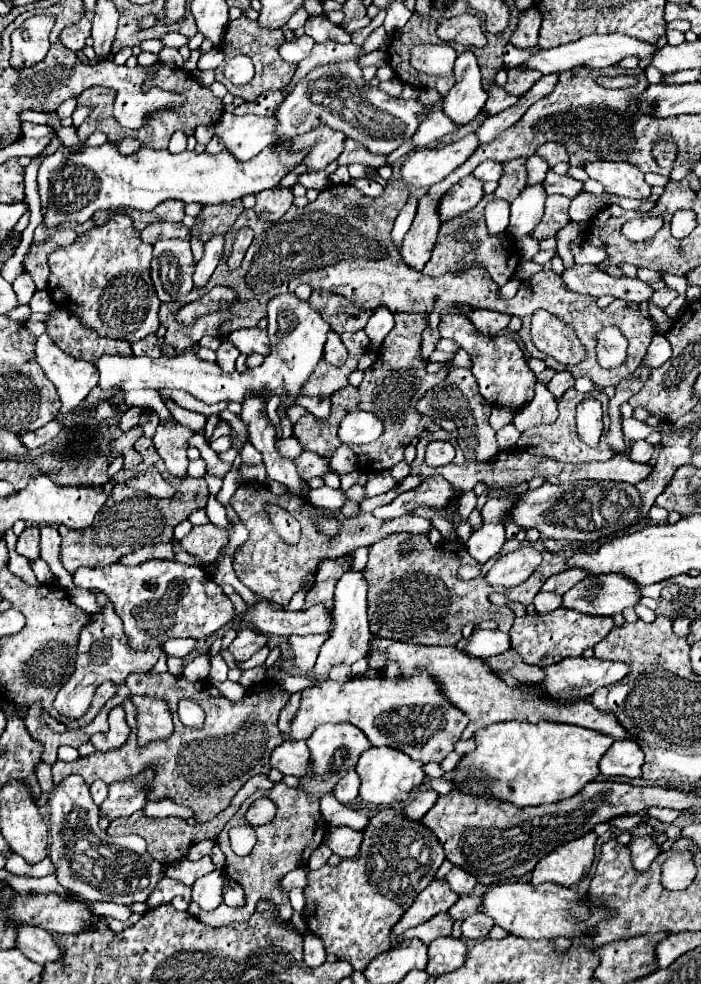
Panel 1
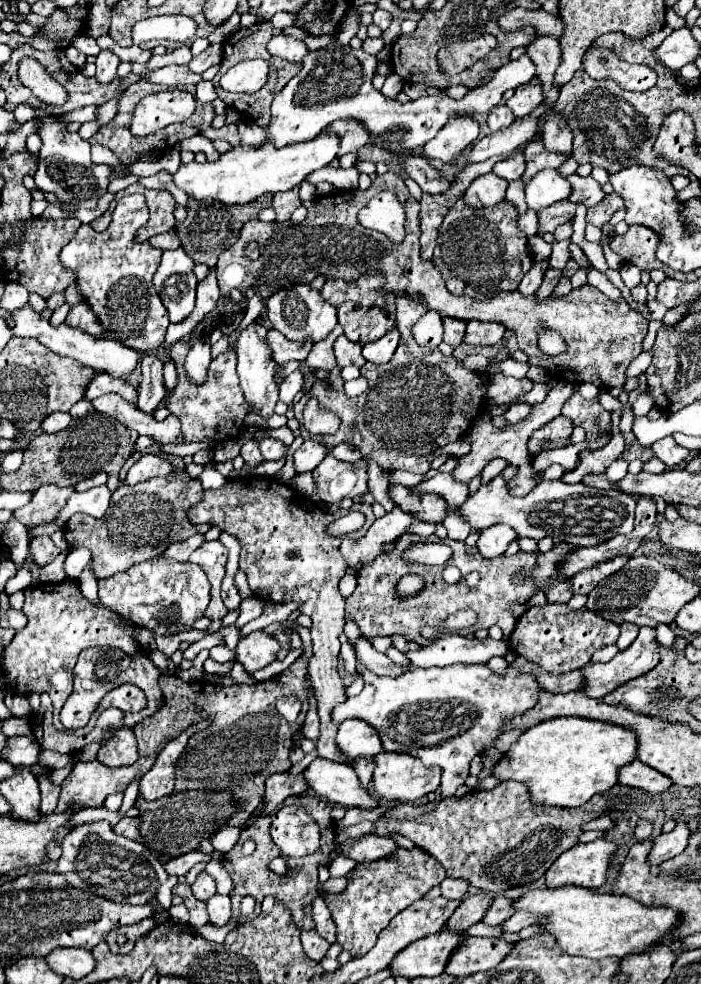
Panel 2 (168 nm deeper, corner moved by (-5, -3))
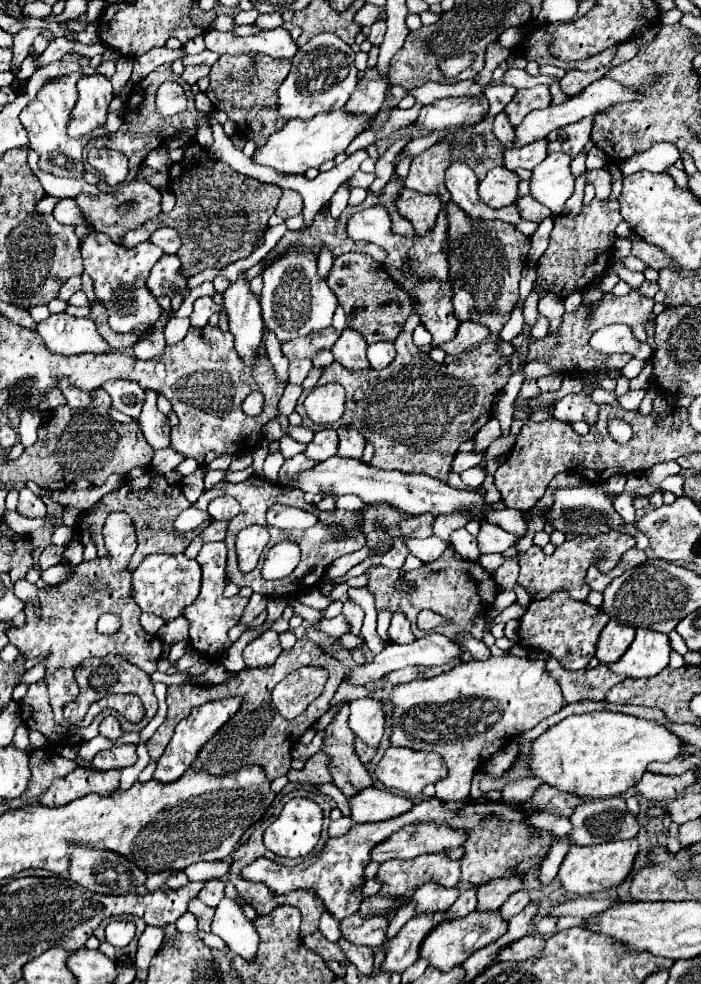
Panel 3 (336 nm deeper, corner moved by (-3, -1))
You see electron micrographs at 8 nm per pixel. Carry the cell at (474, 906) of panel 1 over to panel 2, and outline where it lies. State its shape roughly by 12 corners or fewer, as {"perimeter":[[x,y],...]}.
{"perimeter":[[497,896],[483,916],[483,924],[497,926],[507,920],[511,900]]}

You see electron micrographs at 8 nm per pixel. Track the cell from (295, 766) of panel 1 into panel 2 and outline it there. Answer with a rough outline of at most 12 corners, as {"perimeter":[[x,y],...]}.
{"perimeter":[[315,758],[309,788],[329,802],[375,808],[349,764]]}

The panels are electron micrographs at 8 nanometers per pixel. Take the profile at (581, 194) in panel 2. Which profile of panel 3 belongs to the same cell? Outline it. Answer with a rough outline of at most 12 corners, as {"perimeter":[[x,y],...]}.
{"perimeter":[[591,170],[587,178],[597,188],[597,200],[611,192],[611,174]]}

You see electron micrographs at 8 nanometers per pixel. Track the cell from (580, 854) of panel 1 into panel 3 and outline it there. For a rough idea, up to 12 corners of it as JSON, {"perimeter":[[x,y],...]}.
{"perimeter":[[637,840],[577,846],[557,878],[573,894],[629,876]]}

